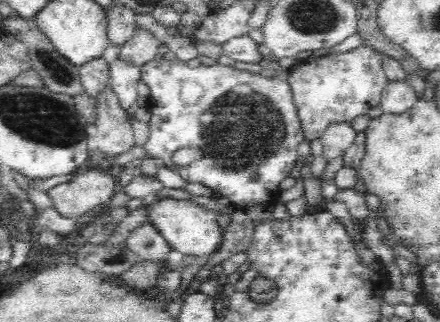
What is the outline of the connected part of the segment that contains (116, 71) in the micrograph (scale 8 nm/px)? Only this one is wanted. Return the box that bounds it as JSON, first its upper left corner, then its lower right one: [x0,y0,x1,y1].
[108,59,141,112]

